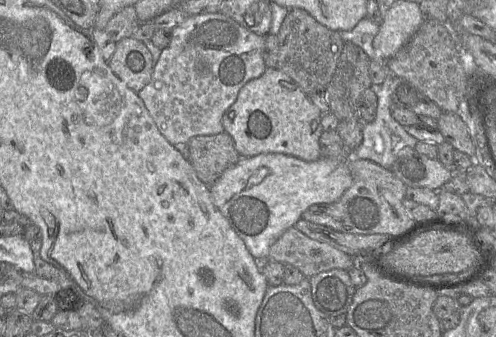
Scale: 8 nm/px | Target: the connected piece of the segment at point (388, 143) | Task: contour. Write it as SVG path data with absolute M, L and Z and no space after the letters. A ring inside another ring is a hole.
M390 75L375 92L378 99L376 118L362 123L362 143L352 150L352 158L367 159L390 169L398 152L406 146L415 148L418 140L392 116Z

